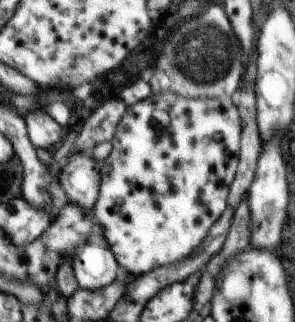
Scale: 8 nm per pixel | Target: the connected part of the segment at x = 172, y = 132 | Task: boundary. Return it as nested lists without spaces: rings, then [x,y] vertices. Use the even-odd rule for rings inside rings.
[[[175,93],[152,94],[145,100],[130,106],[117,125],[112,138],[112,151],[100,168],[101,180],[97,200],[93,205],[93,214],[102,224],[102,235],[111,247],[115,260],[122,270],[139,276],[160,266],[170,265],[187,258],[195,249],[203,244],[210,228],[217,223],[220,216],[226,211],[228,197],[231,195],[231,186],[235,183],[242,148],[243,122],[232,97],[218,98],[187,98]]]

